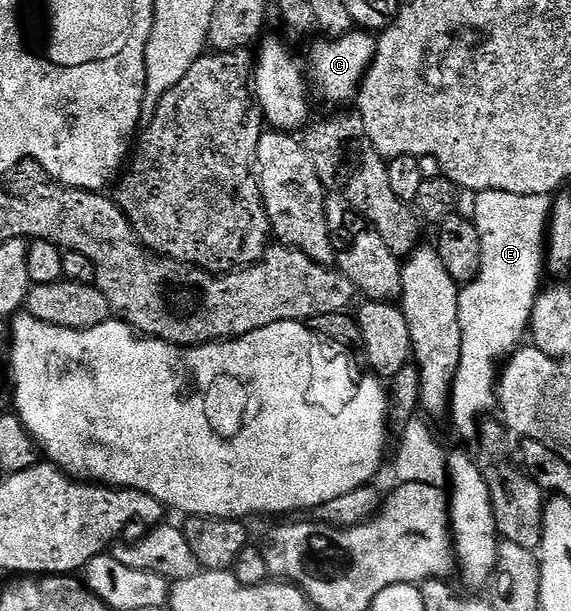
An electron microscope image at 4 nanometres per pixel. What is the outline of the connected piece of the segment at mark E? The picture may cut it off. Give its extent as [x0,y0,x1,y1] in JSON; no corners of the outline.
[449,190,554,440]

